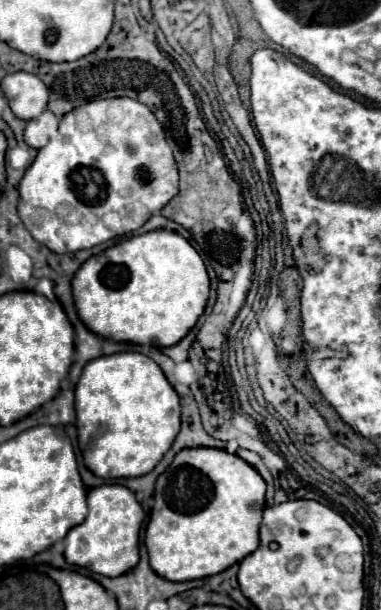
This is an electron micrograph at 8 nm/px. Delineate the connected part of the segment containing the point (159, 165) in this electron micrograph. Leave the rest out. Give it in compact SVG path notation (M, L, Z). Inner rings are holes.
M128 97L96 99L88 101L84 107L72 109L60 119L56 137L52 137L46 147L38 149L18 191L18 215L30 235L54 253L72 253L136 231L152 215L160 213L160 209L178 195L178 167L164 129L152 109Z

